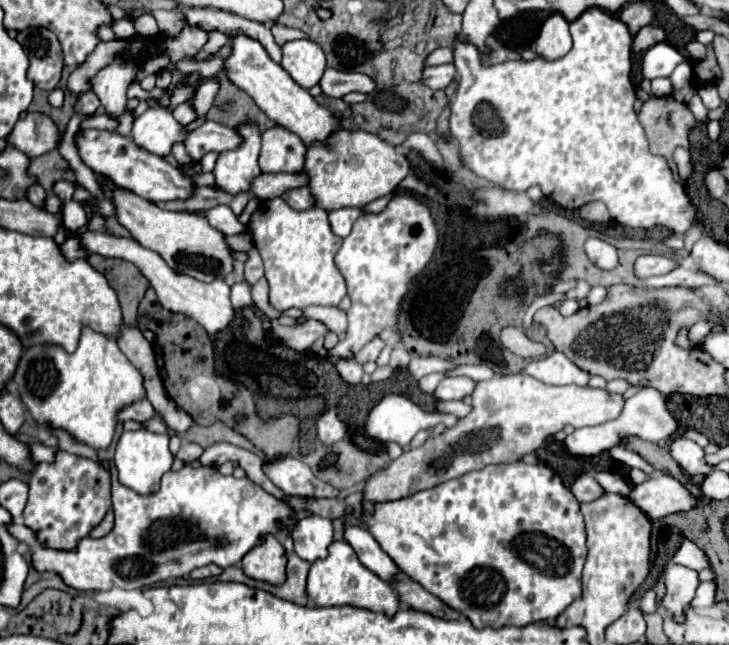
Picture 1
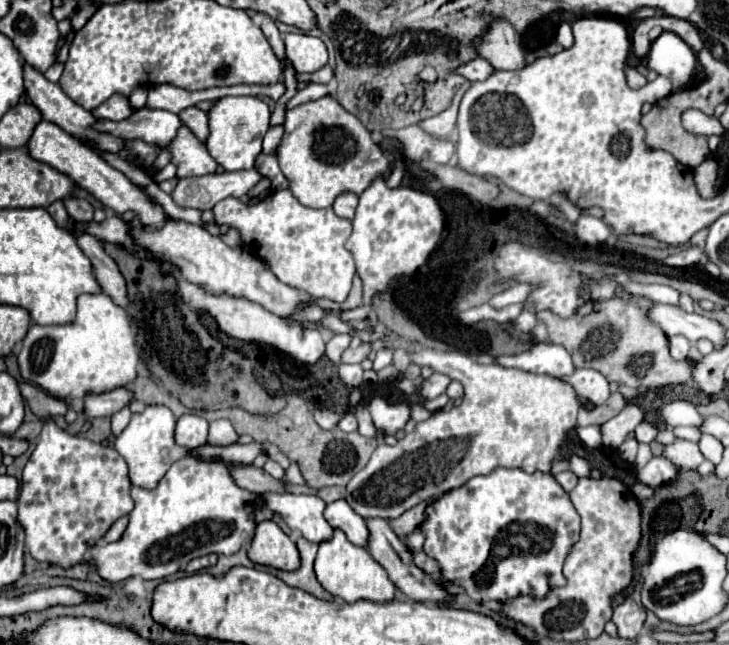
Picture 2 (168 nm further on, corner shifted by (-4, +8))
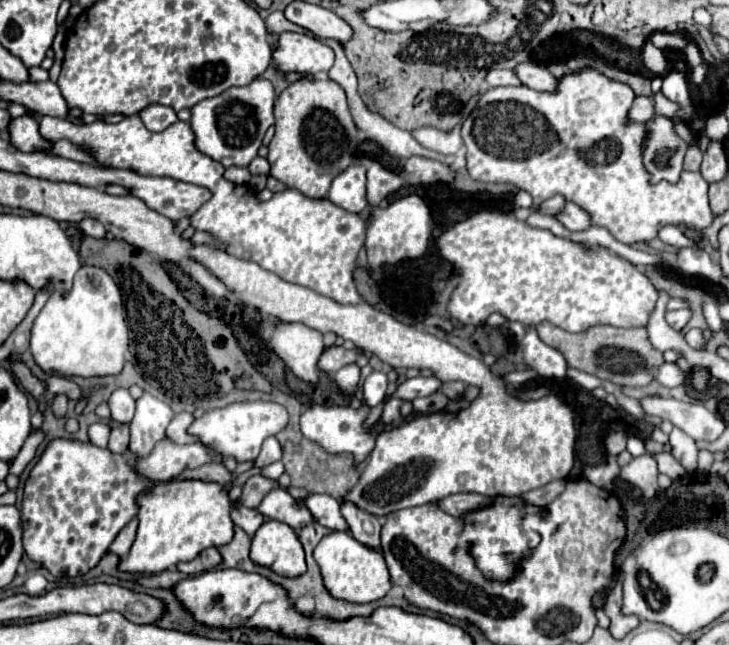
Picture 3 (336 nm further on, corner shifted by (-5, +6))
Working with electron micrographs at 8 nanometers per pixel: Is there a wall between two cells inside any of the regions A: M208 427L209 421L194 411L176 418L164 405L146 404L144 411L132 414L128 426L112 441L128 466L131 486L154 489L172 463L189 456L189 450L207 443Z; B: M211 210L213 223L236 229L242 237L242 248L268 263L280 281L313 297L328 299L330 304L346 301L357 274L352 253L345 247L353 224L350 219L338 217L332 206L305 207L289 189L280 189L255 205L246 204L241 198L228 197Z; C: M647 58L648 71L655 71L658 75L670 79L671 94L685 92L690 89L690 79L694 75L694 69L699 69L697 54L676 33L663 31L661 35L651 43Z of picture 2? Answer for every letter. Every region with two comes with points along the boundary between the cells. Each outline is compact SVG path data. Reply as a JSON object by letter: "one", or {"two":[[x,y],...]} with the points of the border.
{"A":{"two":[[177,418],[173,429],[173,440],[178,445],[189,449]]},"B":"one","C":"one"}

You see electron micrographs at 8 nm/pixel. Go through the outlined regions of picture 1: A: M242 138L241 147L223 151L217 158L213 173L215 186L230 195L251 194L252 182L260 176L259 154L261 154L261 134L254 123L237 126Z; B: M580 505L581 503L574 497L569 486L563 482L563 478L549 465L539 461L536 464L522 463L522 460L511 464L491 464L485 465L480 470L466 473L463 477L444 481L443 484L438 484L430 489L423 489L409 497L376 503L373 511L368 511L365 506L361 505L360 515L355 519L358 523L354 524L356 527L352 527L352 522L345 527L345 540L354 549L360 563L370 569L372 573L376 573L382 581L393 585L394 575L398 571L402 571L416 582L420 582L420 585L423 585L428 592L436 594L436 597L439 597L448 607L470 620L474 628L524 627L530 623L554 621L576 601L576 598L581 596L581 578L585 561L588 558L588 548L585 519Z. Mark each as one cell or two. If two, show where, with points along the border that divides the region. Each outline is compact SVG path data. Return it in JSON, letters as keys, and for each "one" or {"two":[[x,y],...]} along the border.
{"A":"one","B":{"two":[[357,524],[363,525],[367,529],[399,570]]}}

